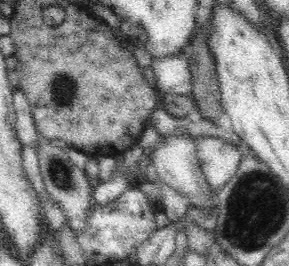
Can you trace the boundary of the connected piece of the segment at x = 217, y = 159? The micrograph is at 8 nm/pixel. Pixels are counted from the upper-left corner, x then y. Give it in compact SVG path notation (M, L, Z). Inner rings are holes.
M216 137L196 138L196 148L204 178L212 192L217 193L236 174L243 153L237 145Z

